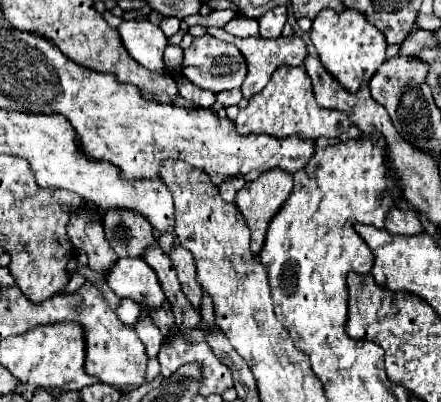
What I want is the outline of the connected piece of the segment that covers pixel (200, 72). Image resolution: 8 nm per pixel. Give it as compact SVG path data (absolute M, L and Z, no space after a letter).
M199 36L193 38L193 44L183 50L183 66L181 66L183 76L193 82L199 88L211 90L211 92L223 92L223 90L233 90L233 88L241 88L245 74L247 74L247 64L243 54L237 50L237 46L221 42L213 36Z

